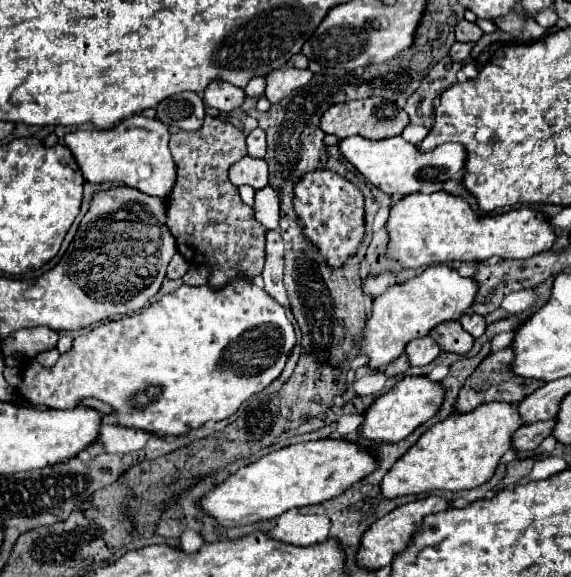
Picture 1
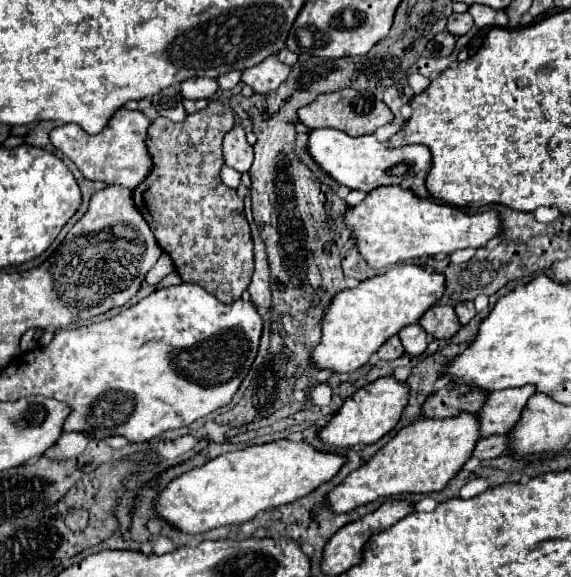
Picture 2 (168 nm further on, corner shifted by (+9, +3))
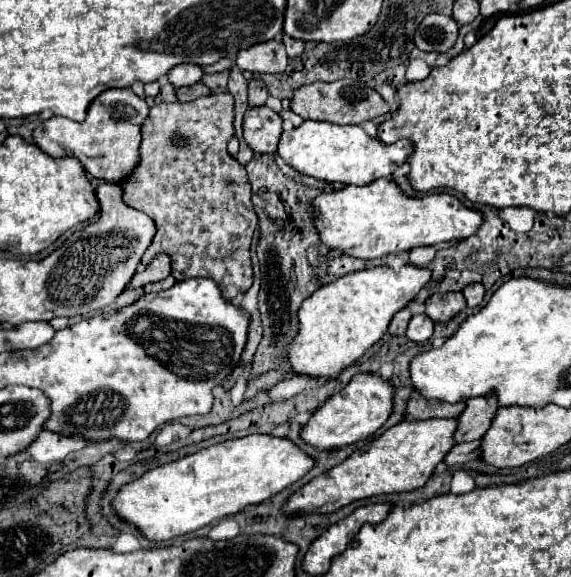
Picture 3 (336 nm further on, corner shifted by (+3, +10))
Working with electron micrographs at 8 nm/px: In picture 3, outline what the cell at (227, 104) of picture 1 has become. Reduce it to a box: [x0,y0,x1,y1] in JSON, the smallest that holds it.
[168,64,204,88]

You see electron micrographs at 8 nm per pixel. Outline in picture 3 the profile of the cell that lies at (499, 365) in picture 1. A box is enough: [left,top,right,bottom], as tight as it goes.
[406,394,466,420]

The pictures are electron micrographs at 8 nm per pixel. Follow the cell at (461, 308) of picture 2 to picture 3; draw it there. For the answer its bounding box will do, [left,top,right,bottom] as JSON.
[464,284,484,308]

